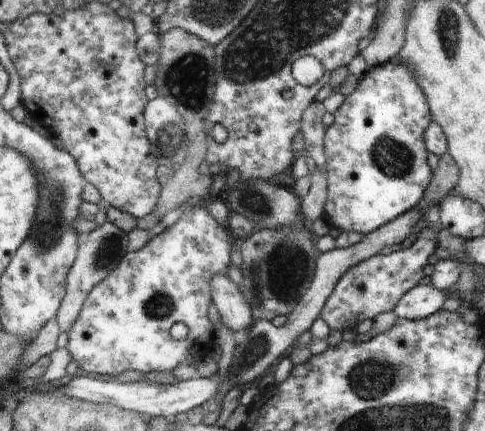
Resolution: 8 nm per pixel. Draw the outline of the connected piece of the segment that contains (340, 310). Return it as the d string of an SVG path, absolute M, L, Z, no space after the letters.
M424 228L409 248L388 255L371 256L347 270L322 308L320 316L324 318L324 322L332 330L342 332L354 329L354 326L363 320L374 320L384 312L392 310L402 295L419 284L420 279L424 277L422 270L429 264L428 258L438 246L436 233L432 228Z

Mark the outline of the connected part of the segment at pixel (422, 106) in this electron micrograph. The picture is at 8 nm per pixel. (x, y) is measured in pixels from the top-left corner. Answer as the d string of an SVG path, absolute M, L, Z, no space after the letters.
M397 57L366 71L359 79L357 88L345 96L342 105L335 111L334 122L325 130L324 152L326 154L327 202L324 218L331 227L344 232L361 232L366 235L416 207L422 200L432 172L428 168L428 150L424 144L426 128L430 127L433 115L429 102L418 80L408 66Z

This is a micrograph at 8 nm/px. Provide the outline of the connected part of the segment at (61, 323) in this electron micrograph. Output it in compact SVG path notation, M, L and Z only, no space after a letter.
M106 222L90 234L84 235L82 242L76 254L76 259L66 276L66 294L60 302L56 311L56 323L60 332L68 332L77 318L81 314L85 300L88 298L90 291L97 286L101 280L108 278L109 272L113 271L121 260L125 258L128 249L128 233L118 228L116 224Z

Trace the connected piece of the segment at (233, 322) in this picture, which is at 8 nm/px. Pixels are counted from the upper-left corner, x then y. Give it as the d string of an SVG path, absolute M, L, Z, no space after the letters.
M216 274L212 282L214 306L218 309L218 319L232 332L243 332L254 324L254 313L250 314L250 304L244 300L241 289L226 274Z

